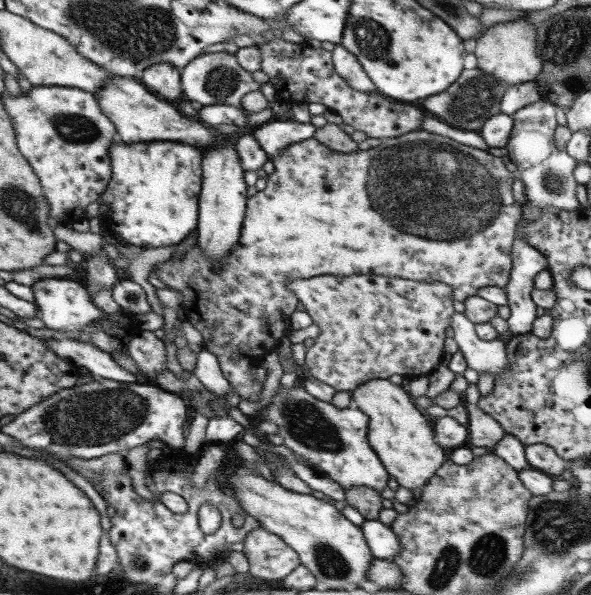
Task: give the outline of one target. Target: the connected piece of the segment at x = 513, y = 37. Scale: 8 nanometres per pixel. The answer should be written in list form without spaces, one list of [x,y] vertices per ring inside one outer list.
[[[524,17],[496,23],[485,29],[473,49],[473,55],[477,57],[477,69],[507,87],[533,82],[542,68],[539,55],[534,52],[535,29],[536,25],[527,22]]]

